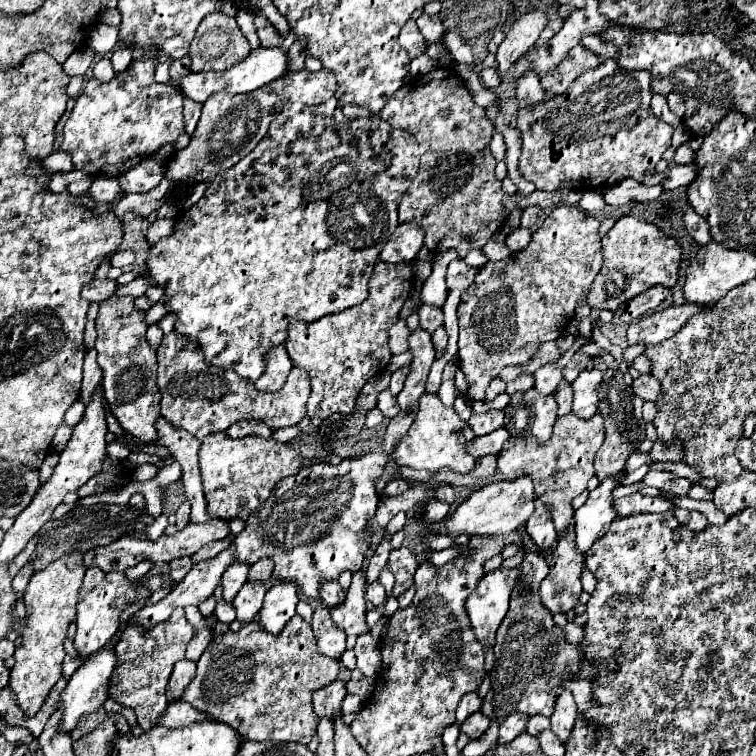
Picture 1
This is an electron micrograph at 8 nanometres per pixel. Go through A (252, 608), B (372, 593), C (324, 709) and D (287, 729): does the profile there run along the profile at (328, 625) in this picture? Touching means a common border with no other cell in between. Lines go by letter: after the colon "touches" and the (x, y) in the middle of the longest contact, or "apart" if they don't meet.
A: apart
B: apart
C: apart
D: touches (318, 645)

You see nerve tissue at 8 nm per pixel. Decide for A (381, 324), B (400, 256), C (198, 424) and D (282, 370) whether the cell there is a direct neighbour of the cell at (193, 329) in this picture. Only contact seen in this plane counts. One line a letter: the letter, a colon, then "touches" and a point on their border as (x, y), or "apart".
A: touches (334, 312)
B: touches (386, 241)
C: touches (209, 363)
D: touches (265, 360)

